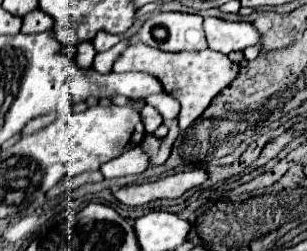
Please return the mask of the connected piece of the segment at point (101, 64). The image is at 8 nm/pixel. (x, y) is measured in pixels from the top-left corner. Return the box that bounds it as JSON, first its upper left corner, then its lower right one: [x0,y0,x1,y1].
[94,39,132,73]

